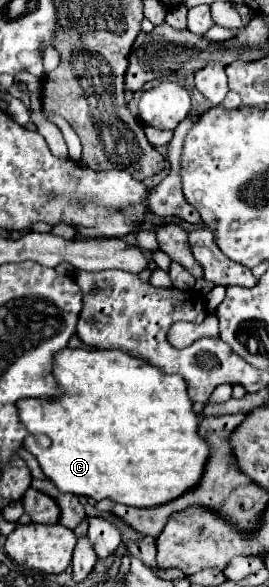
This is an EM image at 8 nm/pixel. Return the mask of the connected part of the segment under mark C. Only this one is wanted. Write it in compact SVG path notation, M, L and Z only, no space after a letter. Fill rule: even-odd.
M65 348L55 356L55 368L53 368L53 376L57 380L57 384L61 384L61 388L65 390L57 402L49 402L49 400L21 400L19 402L19 418L25 424L25 428L29 430L29 438L25 440L25 448L39 460L43 472L49 476L49 480L53 480L57 484L57 488L61 492L69 492L69 494L77 494L77 496L89 496L93 500L113 500L117 504L125 504L125 506L135 506L135 508L155 508L161 504L167 504L183 494L187 494L191 488L195 488L199 484L199 480L203 478L203 468L211 456L211 448L207 444L205 438L199 436L199 418L193 412L193 402L187 394L187 382L183 376L179 374L163 374L157 366L149 364L147 360L137 360L131 354L125 354L121 350L71 350ZM45 434L51 440L49 448L41 448L41 444L37 442L37 436Z

